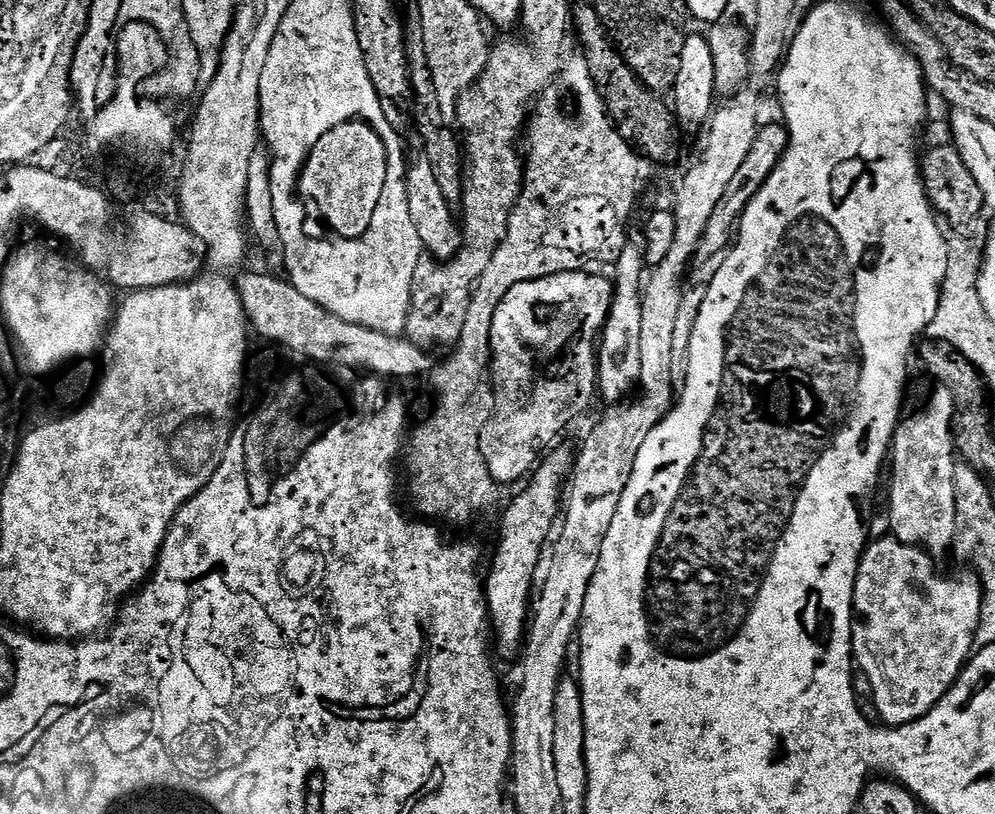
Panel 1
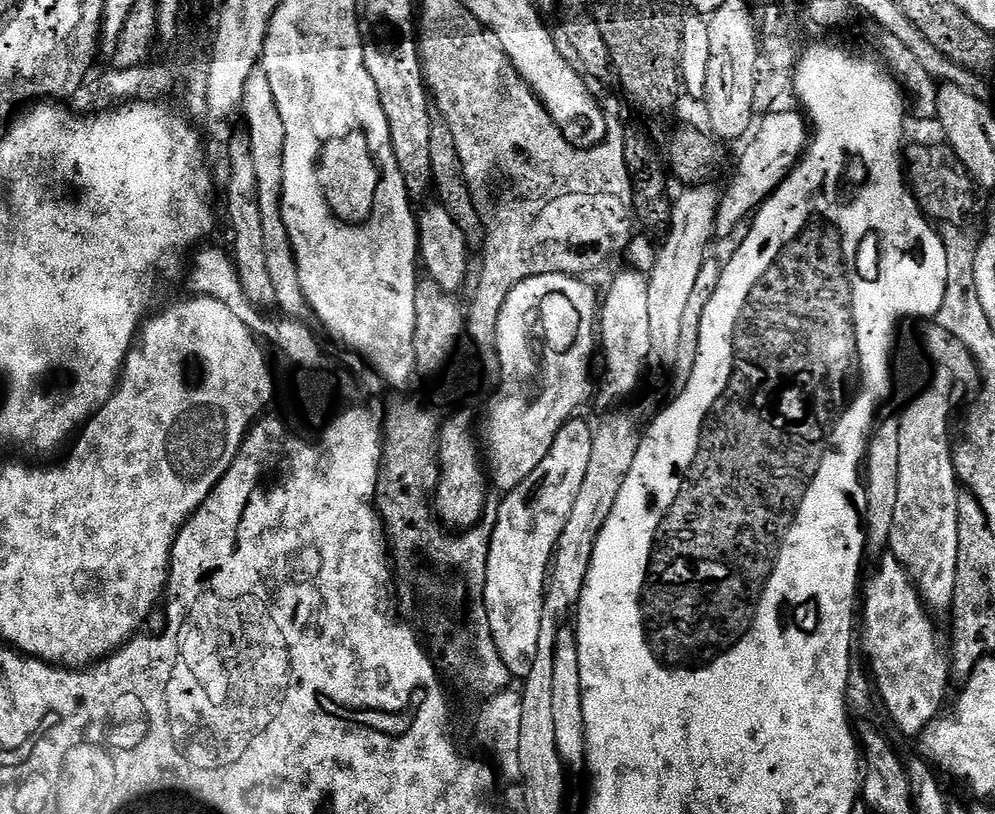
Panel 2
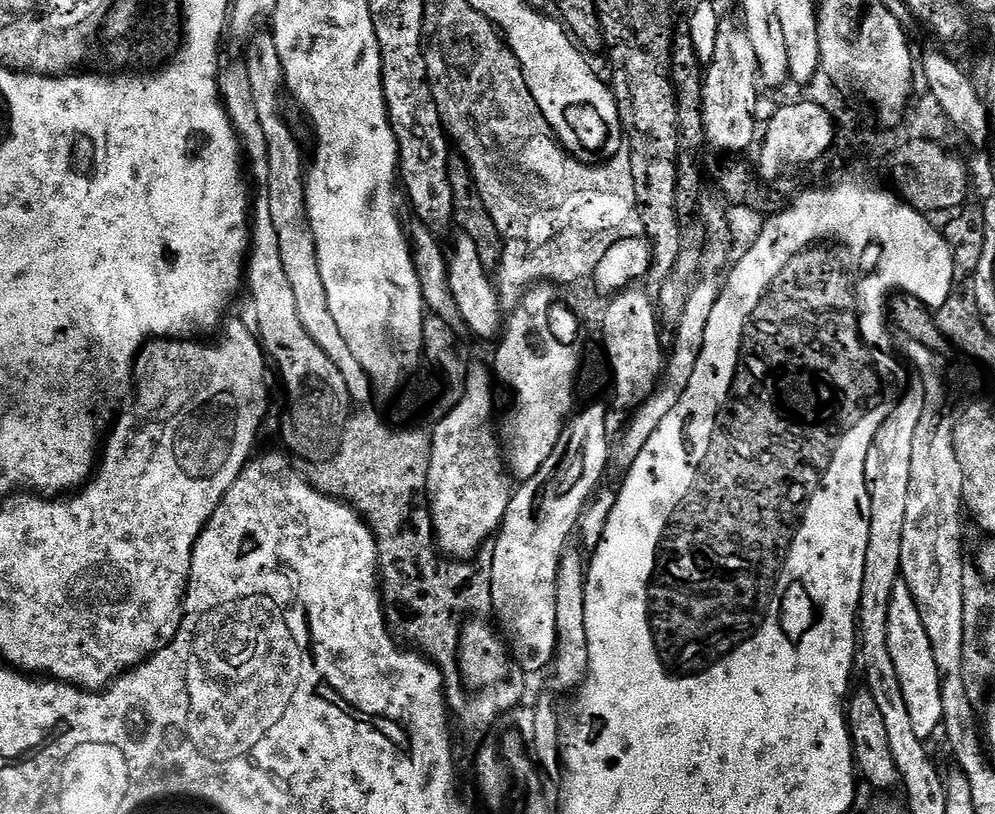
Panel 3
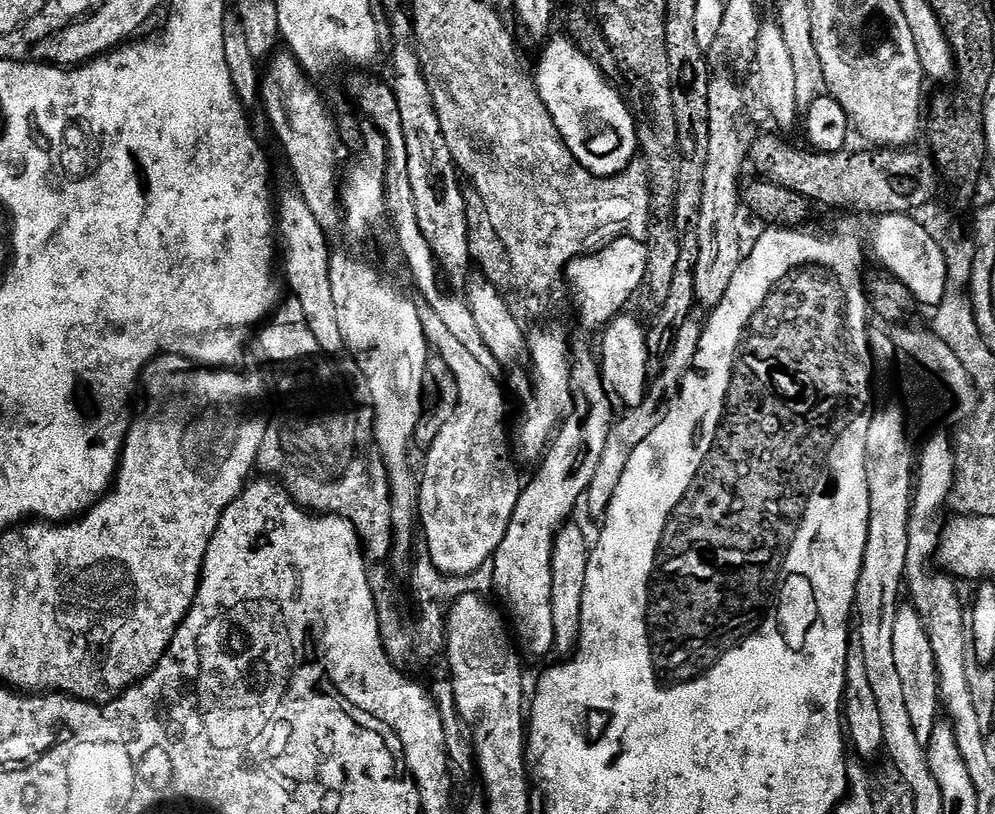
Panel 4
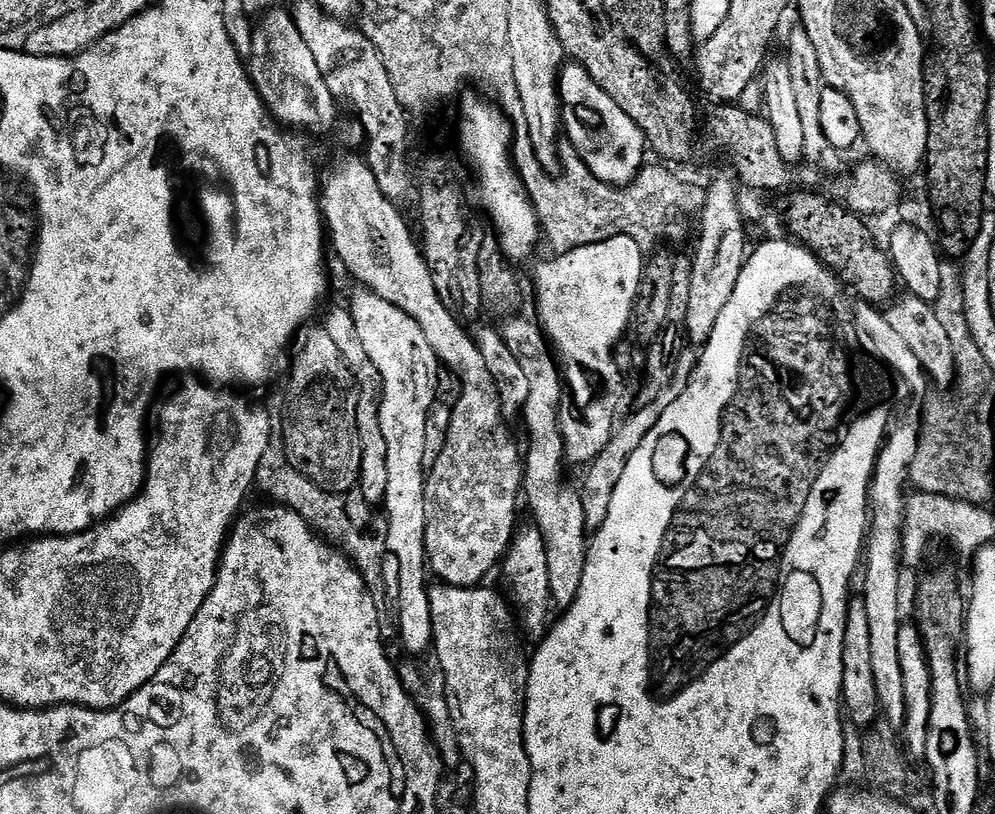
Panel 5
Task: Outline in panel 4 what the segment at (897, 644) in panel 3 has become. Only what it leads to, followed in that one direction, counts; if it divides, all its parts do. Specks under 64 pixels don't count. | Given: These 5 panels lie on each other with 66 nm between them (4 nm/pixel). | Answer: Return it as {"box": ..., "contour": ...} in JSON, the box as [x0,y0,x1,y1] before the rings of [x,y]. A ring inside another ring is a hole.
{"box":[894,602,942,742],"contour":[[[908,602],[901,603],[900,607],[896,609],[896,617],[894,618],[894,662],[898,666],[898,675],[902,678],[902,691],[906,697],[906,710],[910,714],[910,720],[917,723],[920,740],[927,742],[930,734],[934,734],[934,726],[942,716],[939,674],[936,672],[934,650],[931,649],[927,630],[920,621],[916,609]]]}

